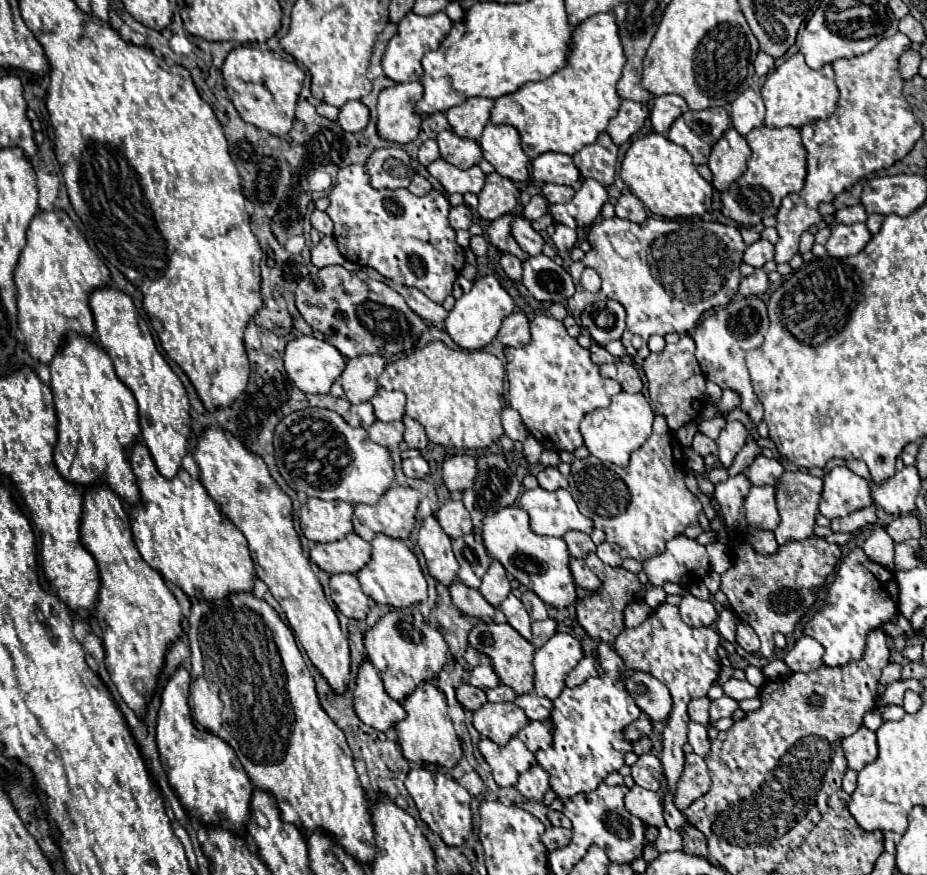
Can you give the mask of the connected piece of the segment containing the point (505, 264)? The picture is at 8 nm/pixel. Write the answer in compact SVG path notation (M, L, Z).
M503 255L501 257L501 267L503 267L505 275L511 279L513 285L521 283L521 271L523 271L523 267L521 267L519 259L515 259L513 255Z

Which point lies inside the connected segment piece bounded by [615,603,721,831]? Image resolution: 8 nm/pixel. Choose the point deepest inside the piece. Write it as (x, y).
(684, 659)

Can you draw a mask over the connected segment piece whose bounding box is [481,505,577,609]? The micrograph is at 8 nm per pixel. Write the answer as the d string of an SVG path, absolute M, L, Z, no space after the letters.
M503 507L493 515L483 517L483 529L481 539L487 549L487 553L501 561L507 573L511 573L525 589L537 593L545 603L561 609L571 605L577 599L575 583L571 579L571 571L567 567L571 555L567 551L567 545L563 539L537 535L529 527L529 515L517 507Z

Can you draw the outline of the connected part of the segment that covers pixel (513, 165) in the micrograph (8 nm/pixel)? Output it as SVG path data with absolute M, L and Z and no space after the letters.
M487 123L479 145L483 157L499 175L515 183L521 183L529 177L529 157L523 153L519 133L513 125Z

